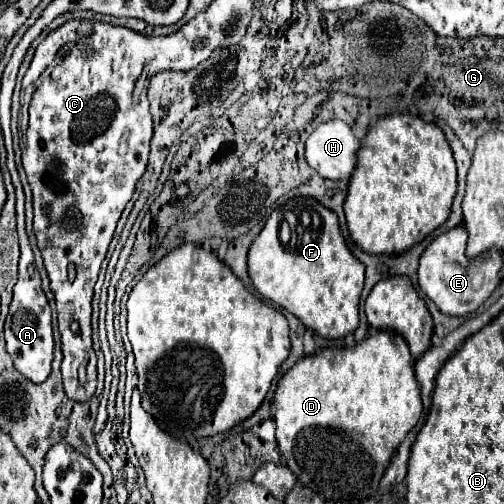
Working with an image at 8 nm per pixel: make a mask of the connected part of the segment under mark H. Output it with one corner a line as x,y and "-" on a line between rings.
346,121
322,123
306,141
306,161
324,179
348,179
356,165
360,139

